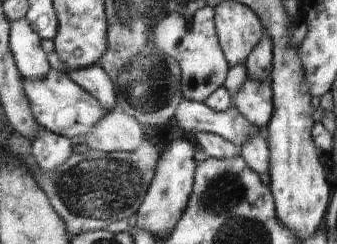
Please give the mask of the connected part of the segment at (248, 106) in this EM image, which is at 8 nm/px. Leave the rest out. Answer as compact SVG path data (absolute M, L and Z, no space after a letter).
M269 77L265 81L247 78L235 93L232 105L239 113L244 114L249 123L253 123L257 129L265 132L274 113L271 95Z

